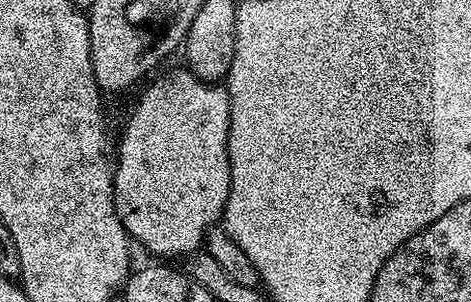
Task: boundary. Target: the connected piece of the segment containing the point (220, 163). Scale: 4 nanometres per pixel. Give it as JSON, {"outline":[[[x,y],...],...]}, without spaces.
{"outline":[[[183,66],[173,69],[172,72],[165,73],[164,76],[157,77],[156,80],[153,81],[152,84],[149,85],[148,88],[140,94],[139,101],[137,101],[135,104],[135,109],[133,109],[132,112],[128,114],[127,121],[125,121],[123,124],[123,133],[121,133],[119,136],[119,161],[116,159],[113,164],[113,175],[115,177],[115,209],[121,218],[121,222],[125,226],[128,237],[130,237],[130,239],[134,241],[138,247],[140,244],[140,246],[143,247],[145,251],[152,252],[152,254],[155,255],[155,258],[163,258],[159,256],[180,256],[180,258],[183,258],[190,253],[200,251],[200,249],[204,247],[207,233],[212,231],[212,229],[214,229],[216,225],[220,223],[221,217],[227,207],[227,199],[229,198],[229,186],[231,185],[231,171],[229,170],[229,158],[227,157],[227,139],[229,138],[230,121],[231,115],[229,114],[229,98],[227,97],[226,87],[220,86],[215,82],[199,80],[193,73],[191,73],[190,70]]]}

